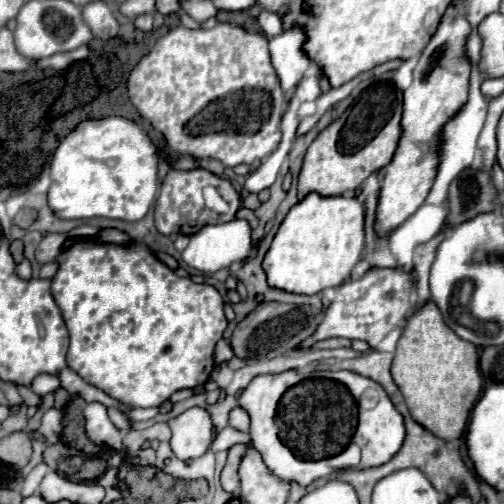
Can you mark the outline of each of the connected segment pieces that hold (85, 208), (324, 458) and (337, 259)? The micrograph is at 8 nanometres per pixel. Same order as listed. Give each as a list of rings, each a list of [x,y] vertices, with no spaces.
[[[108,116],[104,120],[86,120],[78,124],[56,148],[50,174],[54,186],[48,190],[48,204],[58,218],[84,220],[84,218],[116,218],[116,220],[142,220],[156,198],[158,184],[158,152],[148,134],[132,120]]]
[[[304,370],[304,372],[282,372],[276,376],[256,376],[250,386],[236,398],[238,406],[250,416],[250,436],[254,450],[262,456],[264,464],[282,480],[296,480],[302,486],[324,478],[332,472],[328,458],[340,454],[348,444],[358,444],[362,450],[360,468],[386,464],[404,442],[404,420],[394,408],[388,394],[380,384],[354,372],[324,372],[324,370]]]
[[[308,194],[302,202],[298,202],[280,224],[264,260],[262,268],[268,276],[268,284],[278,290],[294,292],[294,294],[318,294],[324,288],[338,286],[346,280],[350,270],[358,264],[364,248],[364,208],[356,198],[344,196],[318,196]]]

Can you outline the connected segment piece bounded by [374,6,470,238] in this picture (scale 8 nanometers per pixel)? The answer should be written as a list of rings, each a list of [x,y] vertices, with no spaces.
[[[450,6],[438,26],[438,32],[424,48],[414,68],[414,80],[410,88],[404,92],[402,136],[398,140],[398,148],[390,164],[386,164],[378,172],[378,180],[382,176],[374,226],[378,238],[392,234],[402,222],[406,222],[424,204],[428,190],[432,188],[438,166],[436,148],[440,142],[440,130],[446,124],[446,120],[462,108],[468,96],[470,64],[464,58],[464,44],[468,34],[470,24],[466,16],[460,14],[454,6]]]

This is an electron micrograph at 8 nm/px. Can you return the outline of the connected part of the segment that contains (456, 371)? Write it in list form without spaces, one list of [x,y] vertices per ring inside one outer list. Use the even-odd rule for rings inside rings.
[[[430,300],[420,306],[402,328],[392,360],[392,376],[400,388],[412,418],[434,432],[438,438],[452,442],[462,436],[468,416],[482,390],[476,346],[462,340],[446,326],[442,312]]]

